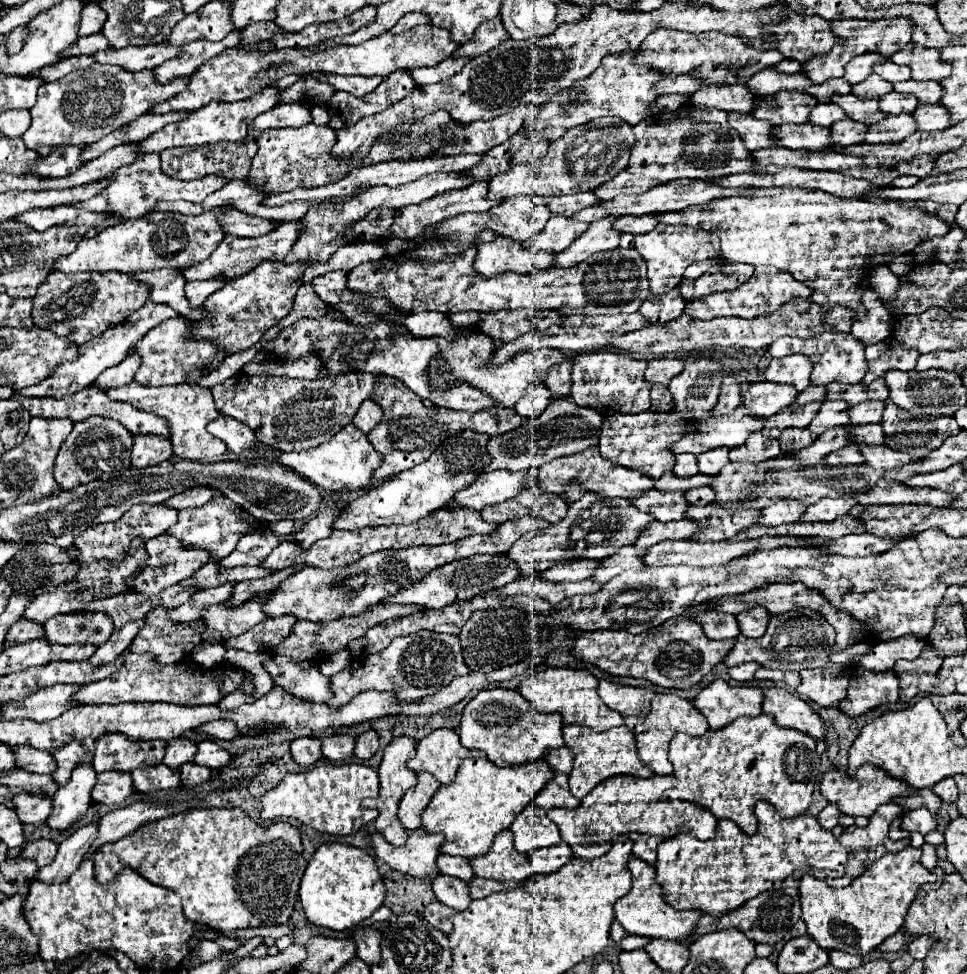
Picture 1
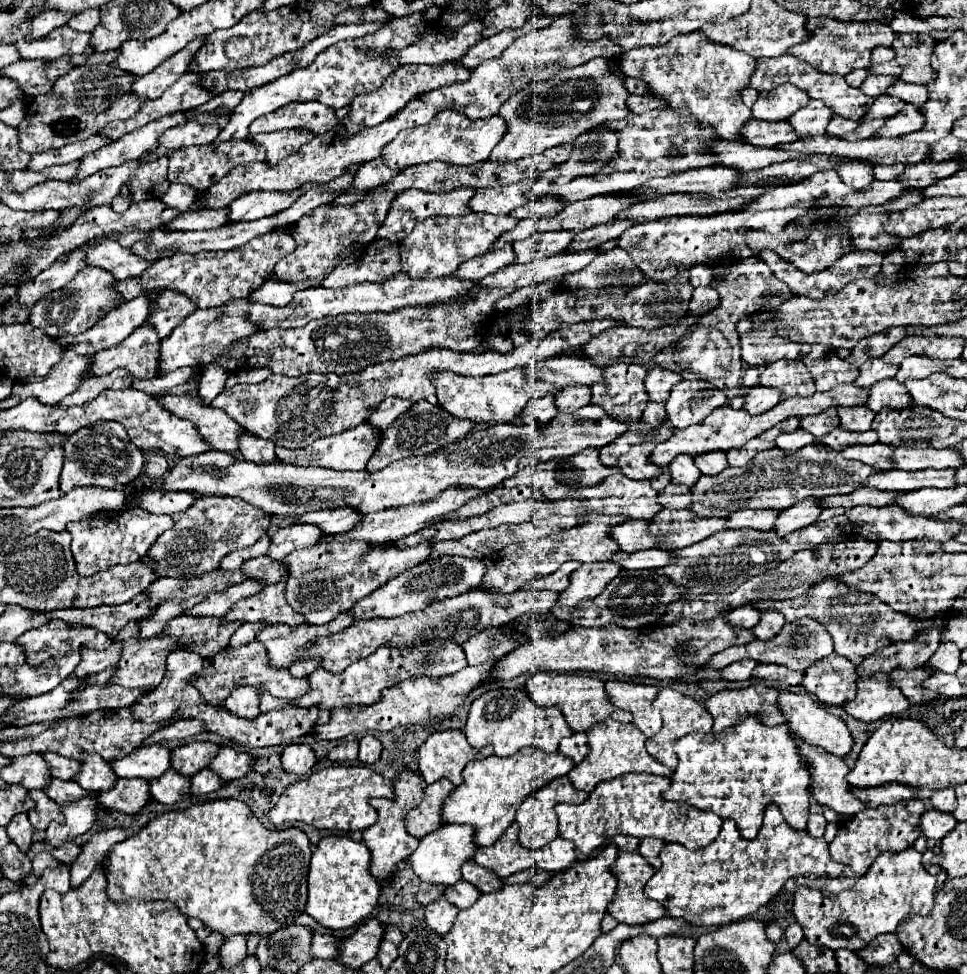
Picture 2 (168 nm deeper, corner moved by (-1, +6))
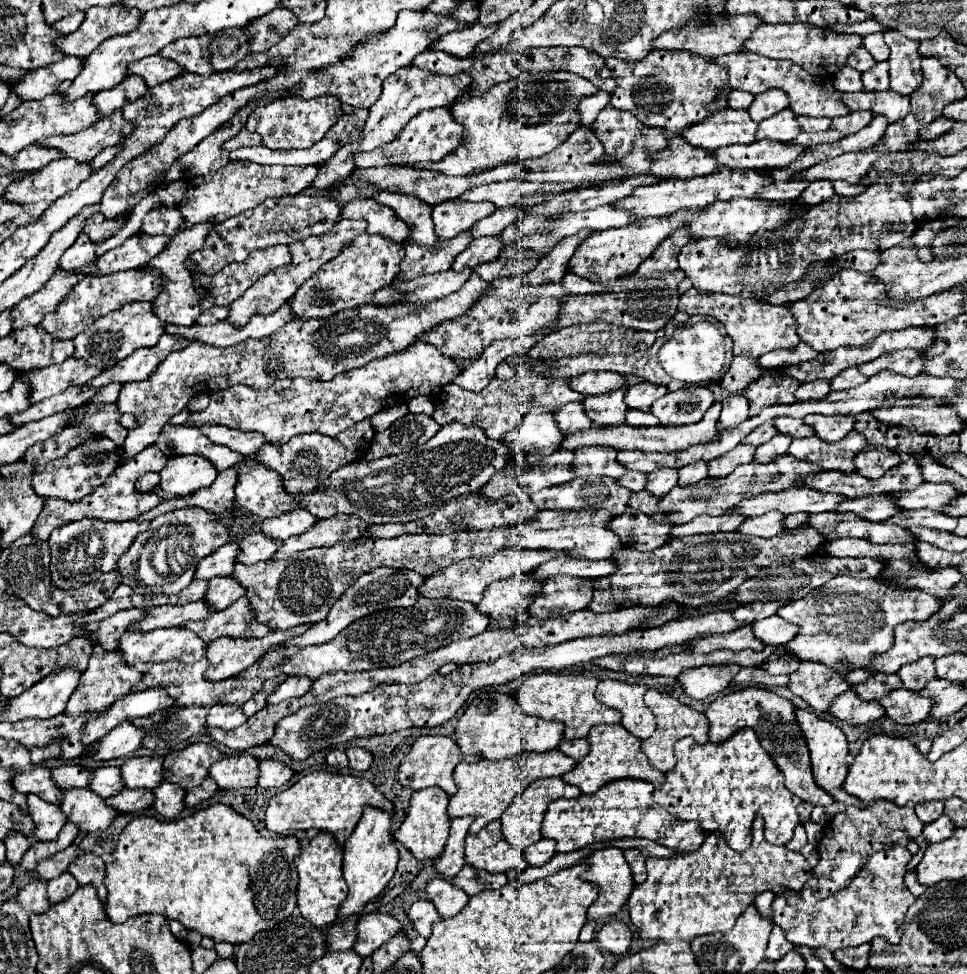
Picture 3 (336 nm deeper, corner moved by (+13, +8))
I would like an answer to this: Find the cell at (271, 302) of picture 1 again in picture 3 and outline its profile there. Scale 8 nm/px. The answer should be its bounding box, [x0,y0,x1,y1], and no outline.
[85,334,189,388]

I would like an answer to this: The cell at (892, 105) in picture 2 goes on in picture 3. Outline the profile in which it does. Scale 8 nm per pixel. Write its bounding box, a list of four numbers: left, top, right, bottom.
[831,110,873,136]

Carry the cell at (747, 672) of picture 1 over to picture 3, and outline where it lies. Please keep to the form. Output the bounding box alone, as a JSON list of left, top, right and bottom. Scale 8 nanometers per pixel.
[677,666,739,700]

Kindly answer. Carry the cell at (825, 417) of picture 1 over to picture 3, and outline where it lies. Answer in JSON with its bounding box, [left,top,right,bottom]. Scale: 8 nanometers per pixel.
[773,416,813,438]

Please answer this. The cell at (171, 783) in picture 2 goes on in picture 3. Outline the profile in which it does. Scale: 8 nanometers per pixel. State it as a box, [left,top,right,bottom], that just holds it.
[153,782,185,820]

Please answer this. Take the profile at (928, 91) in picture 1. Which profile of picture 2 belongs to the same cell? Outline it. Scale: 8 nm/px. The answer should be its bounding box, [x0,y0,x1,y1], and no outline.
[887,78,927,108]

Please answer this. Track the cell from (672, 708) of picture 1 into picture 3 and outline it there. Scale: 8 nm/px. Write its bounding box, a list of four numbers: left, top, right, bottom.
[643,690,709,772]

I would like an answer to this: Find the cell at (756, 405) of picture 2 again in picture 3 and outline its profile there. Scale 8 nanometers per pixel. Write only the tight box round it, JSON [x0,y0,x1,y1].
[717,394,749,430]

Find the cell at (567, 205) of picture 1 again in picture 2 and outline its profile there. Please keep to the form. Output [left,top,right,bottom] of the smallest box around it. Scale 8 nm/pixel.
[511,198,565,220]

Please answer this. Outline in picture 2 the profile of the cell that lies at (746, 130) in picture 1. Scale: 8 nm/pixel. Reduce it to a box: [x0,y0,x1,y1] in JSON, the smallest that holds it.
[619,32,757,142]

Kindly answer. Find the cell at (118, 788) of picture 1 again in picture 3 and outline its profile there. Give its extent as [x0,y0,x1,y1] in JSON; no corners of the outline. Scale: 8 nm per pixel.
[105,788,153,812]

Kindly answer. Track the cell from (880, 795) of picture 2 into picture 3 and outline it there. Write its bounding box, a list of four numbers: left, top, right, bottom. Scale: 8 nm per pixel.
[797,710,861,804]

